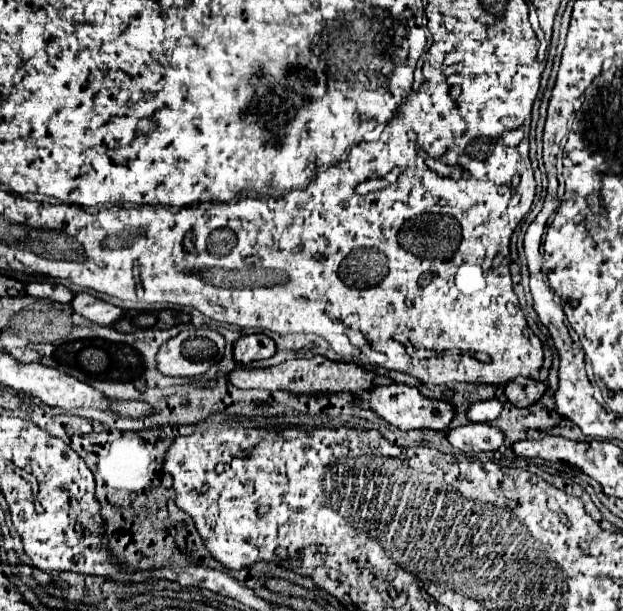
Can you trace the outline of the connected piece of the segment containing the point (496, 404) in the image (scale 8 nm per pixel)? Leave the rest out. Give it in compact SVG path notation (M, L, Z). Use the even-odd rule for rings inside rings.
M492 399L492 401L478 401L478 403L472 403L466 411L466 417L472 421L472 423L488 423L488 421L494 421L502 411L502 403L498 399Z

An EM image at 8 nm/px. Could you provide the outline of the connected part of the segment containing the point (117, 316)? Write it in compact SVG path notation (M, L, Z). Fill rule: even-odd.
M76 293L72 307L76 313L80 313L82 317L90 319L92 323L98 325L106 325L112 327L114 323L118 323L124 317L124 311L112 303L106 303L90 293Z

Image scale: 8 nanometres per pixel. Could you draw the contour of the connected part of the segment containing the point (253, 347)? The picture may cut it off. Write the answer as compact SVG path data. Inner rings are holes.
M256 333L256 335L244 335L236 341L234 345L234 359L236 363L252 363L258 359L268 359L276 355L276 343L264 335L264 333Z

